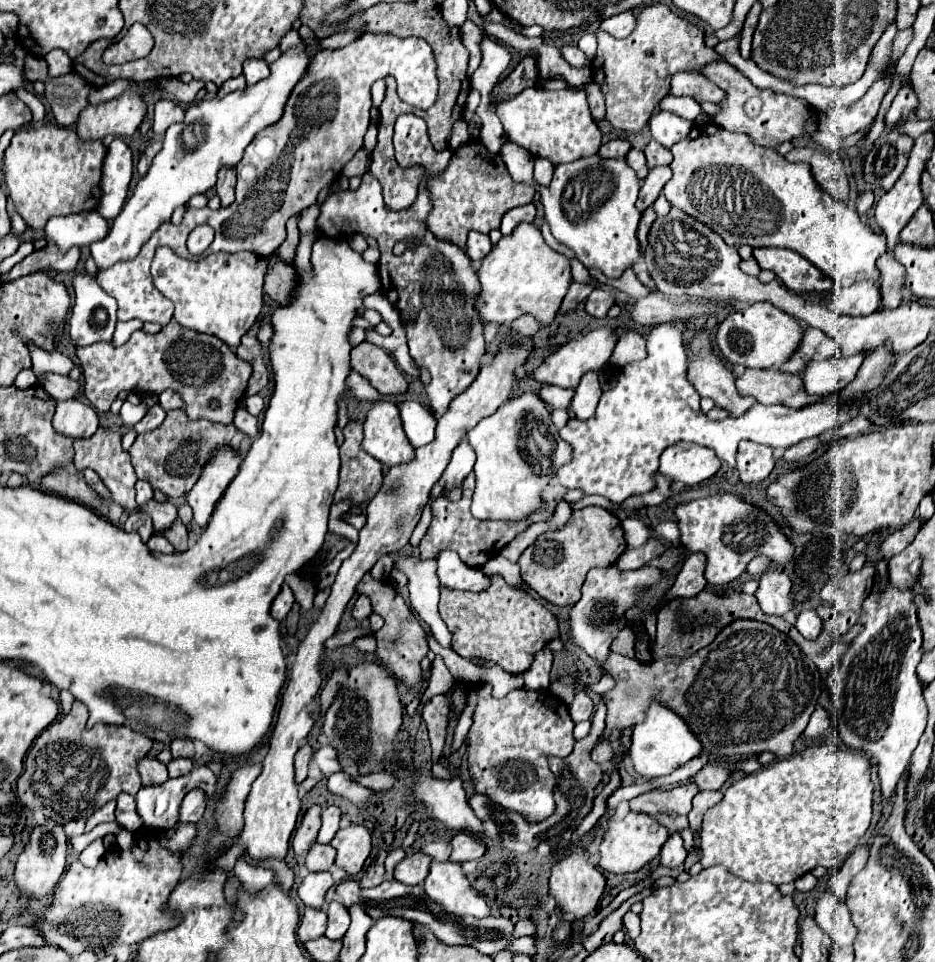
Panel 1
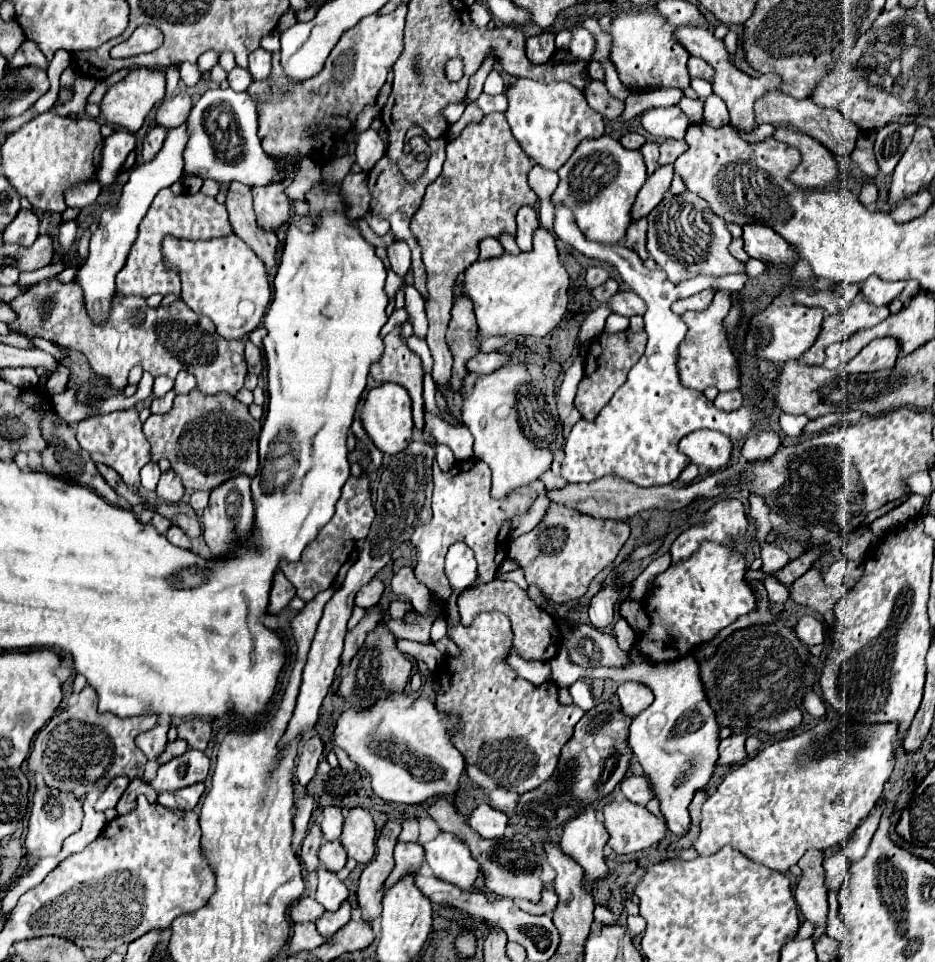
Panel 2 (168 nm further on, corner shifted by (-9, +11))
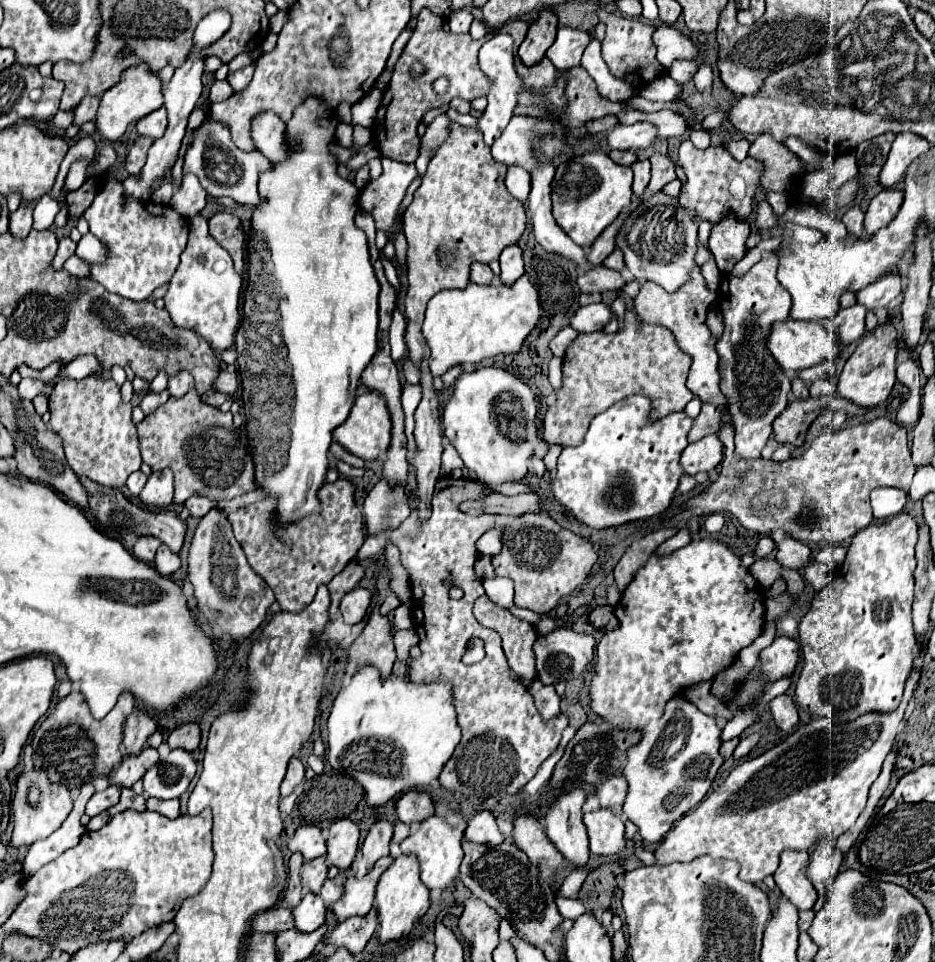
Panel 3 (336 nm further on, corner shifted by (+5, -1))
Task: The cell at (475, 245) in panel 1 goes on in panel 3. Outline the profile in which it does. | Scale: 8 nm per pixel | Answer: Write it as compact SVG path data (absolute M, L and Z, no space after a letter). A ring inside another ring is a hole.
M480 262L472 264L472 278L470 278L470 280L472 280L474 284L488 286L488 284L492 282L492 278L494 278L494 274L492 274L492 270L490 270L488 264L480 264Z

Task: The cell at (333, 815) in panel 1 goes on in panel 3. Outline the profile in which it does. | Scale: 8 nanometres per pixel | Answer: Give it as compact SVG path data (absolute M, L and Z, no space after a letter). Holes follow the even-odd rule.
M306 824L306 826L300 826L296 830L292 840L288 842L288 850L292 854L300 852L304 862L308 862L312 858L318 858L318 856L326 854L326 840L324 840L320 828Z

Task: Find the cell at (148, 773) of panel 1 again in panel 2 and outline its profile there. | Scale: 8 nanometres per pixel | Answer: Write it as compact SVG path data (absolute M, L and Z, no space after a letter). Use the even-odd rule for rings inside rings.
M160 720L150 732L144 732L136 738L136 746L148 756L148 760L158 760L158 756L166 750L168 728L170 724L166 720Z

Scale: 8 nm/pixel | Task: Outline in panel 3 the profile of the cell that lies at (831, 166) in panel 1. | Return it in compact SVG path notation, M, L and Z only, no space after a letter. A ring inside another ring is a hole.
M762 134L750 144L748 156L764 162L760 186L766 190L786 190L790 178L794 178L802 170L802 160L792 154L784 144L776 142L770 134Z

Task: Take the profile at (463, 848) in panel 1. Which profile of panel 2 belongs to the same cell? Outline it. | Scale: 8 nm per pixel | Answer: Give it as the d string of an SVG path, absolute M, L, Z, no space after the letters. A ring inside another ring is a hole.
M480 804L468 818L468 826L482 838L500 838L508 824L508 816L488 804Z

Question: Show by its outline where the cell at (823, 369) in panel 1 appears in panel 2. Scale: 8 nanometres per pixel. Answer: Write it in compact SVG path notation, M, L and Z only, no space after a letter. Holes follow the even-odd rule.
M876 338L848 362L846 372L858 374L858 372L886 370L894 366L896 358L898 358L898 342L894 338Z

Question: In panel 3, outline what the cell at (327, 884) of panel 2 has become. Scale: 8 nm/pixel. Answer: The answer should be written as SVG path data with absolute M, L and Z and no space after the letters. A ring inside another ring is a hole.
M306 894L294 908L294 924L298 932L312 932L326 920L326 904L318 894Z

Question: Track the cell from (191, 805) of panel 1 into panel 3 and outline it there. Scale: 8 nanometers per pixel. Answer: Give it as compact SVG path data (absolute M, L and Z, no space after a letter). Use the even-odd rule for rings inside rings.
M148 798L146 808L164 814L166 818L178 818L180 816L180 802L178 800L158 800L158 798Z

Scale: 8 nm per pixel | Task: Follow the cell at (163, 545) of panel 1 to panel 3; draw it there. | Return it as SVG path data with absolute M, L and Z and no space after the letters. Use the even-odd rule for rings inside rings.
M162 544L156 552L156 560L154 560L154 568L162 574L162 576L172 576L178 568L180 568L180 558L178 554L166 550L166 546Z

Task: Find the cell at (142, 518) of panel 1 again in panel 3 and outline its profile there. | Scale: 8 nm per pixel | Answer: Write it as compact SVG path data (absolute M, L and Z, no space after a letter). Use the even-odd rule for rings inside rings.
M142 536L142 538L138 538L138 542L134 544L132 554L134 554L138 560L142 560L142 562L152 564L158 546L160 546L158 538L154 538L154 536Z

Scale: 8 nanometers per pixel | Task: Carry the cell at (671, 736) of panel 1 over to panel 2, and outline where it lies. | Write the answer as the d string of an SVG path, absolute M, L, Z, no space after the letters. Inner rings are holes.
M561 645L558 654L549 661L551 680L558 687L569 688L581 678L610 678L622 684L626 681L644 682L654 692L654 704L640 712L630 724L630 738L628 744L638 758L640 766L644 768L646 778L650 780L656 798L660 800L660 810L666 818L668 830L676 836L684 836L690 828L690 814L688 804L692 802L694 794L702 790L712 772L718 758L718 722L714 710L710 708L702 682L698 676L698 664L694 660L688 662L672 662L650 666L648 662L640 660L638 664L624 668L596 667L585 668L569 661L566 648Z

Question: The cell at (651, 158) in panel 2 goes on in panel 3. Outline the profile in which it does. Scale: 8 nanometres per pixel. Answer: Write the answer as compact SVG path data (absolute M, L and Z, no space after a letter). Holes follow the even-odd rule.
M638 160L632 164L632 170L634 170L634 184L632 184L632 190L634 194L640 198L644 194L644 188L648 186L650 182L650 162L648 160Z

